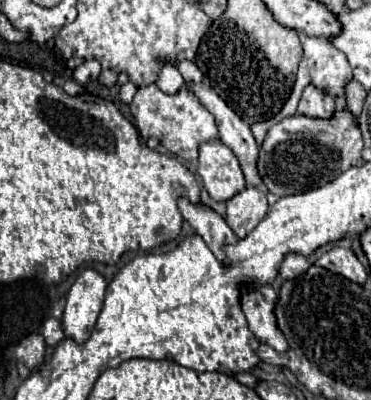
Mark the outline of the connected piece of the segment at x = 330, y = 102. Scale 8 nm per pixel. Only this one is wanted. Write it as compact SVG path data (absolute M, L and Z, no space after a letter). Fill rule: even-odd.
M308 85L300 105L298 105L298 113L306 115L306 117L320 117L320 119L330 119L334 115L336 107L334 107L334 99L328 97L326 93L314 89L314 85Z

